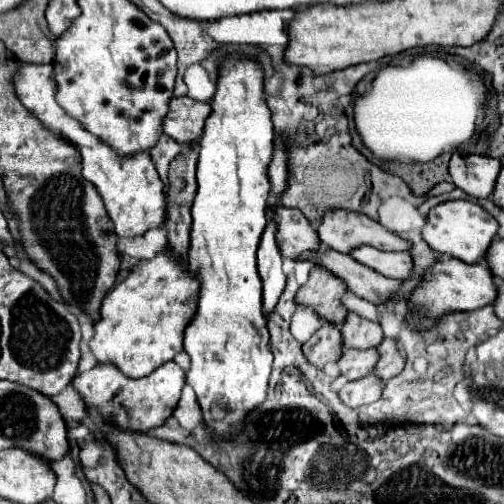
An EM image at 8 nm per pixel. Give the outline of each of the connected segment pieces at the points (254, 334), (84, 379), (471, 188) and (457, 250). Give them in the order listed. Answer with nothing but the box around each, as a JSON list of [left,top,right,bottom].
[[184,53,290,435],[74,361,184,433],[450,153,502,197],[422,201,500,263]]

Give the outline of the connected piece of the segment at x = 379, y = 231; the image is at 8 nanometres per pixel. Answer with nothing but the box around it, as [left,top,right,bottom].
[318,209,410,255]

